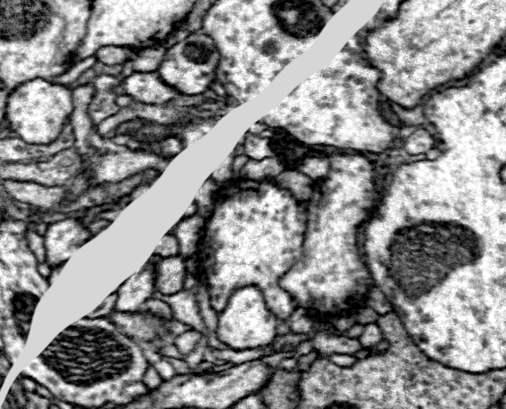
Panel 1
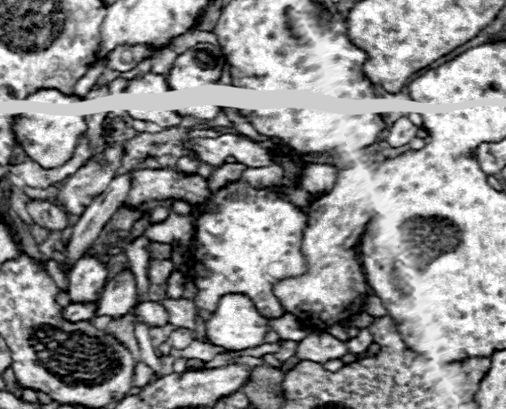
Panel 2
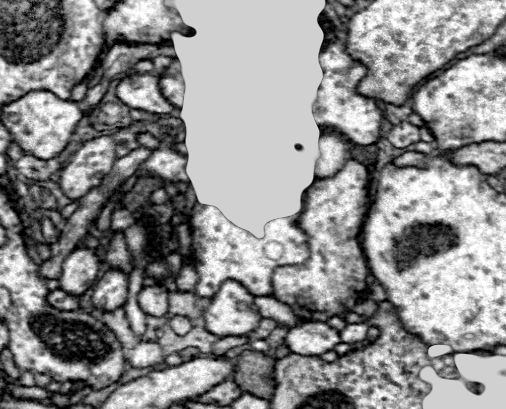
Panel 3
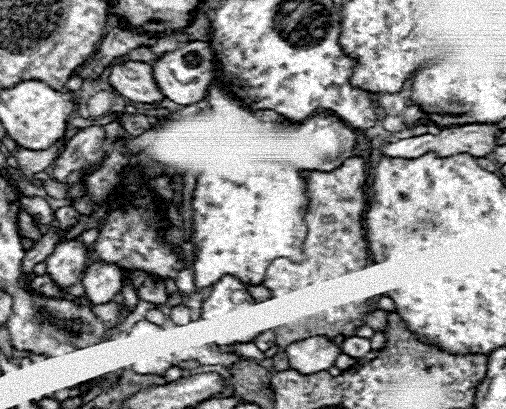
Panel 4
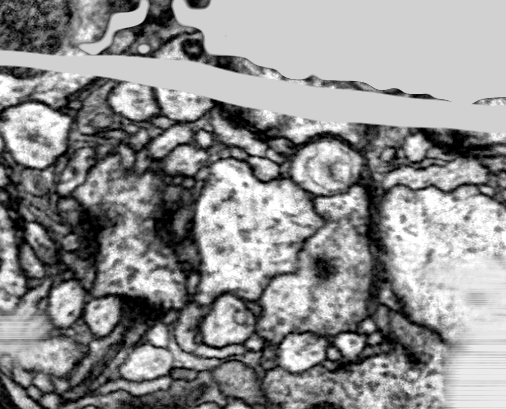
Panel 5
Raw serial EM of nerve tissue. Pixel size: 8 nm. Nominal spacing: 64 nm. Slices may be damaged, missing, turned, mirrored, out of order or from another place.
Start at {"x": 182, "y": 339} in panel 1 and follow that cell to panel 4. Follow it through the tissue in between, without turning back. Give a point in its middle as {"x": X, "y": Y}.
{"x": 181, "y": 315}

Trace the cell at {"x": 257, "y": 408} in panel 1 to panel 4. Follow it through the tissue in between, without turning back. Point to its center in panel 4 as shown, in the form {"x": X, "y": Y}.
{"x": 214, "y": 408}

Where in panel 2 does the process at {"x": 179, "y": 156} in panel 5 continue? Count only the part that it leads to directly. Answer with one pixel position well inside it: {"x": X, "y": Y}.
{"x": 158, "y": 184}

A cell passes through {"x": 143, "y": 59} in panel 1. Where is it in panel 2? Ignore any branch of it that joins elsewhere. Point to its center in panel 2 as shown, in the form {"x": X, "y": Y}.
{"x": 162, "y": 61}

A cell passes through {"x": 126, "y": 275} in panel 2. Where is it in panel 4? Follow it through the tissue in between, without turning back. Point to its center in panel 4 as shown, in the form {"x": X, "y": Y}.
{"x": 102, "y": 282}

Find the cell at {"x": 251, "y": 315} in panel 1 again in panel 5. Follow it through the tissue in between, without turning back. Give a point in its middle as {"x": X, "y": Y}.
{"x": 219, "y": 329}

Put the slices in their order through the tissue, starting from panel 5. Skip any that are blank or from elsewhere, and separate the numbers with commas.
5, 4, 3, 2, 1

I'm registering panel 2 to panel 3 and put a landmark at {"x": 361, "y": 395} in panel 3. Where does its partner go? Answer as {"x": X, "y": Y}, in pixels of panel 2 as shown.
{"x": 364, "y": 407}

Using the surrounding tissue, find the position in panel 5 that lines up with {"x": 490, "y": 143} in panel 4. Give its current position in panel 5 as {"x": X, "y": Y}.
{"x": 495, "y": 172}

